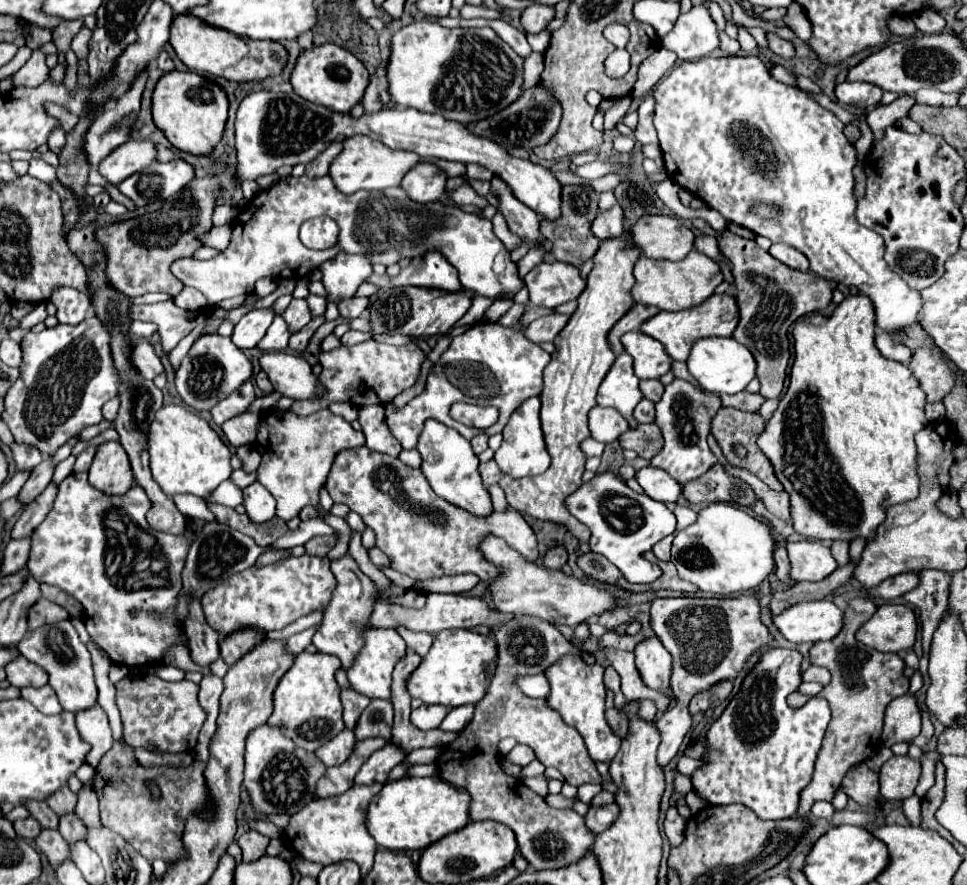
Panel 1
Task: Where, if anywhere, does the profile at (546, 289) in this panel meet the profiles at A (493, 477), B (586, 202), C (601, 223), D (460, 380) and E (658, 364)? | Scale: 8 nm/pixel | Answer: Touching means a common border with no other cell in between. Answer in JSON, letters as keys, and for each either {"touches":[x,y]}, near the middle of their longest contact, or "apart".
{"A":{"touches":[583,290]},"B":{"touches":[564,261]},"C":"apart","D":"apart","E":"apart"}

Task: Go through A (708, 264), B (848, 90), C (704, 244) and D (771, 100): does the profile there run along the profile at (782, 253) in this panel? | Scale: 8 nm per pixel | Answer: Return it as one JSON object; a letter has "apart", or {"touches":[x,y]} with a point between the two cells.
{"A":"apart","B":"apart","C":"apart","D":{"touches":[797,249]}}

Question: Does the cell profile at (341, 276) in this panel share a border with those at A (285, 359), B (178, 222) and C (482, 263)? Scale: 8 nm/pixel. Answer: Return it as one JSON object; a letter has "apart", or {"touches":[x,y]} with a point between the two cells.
{"A":"apart","B":"apart","C":{"touches":[348,253]}}

